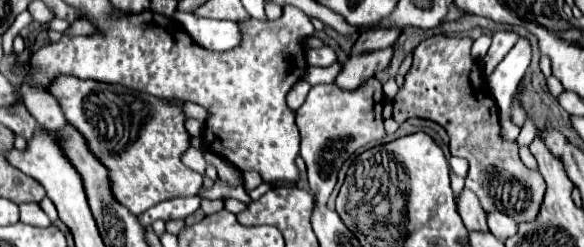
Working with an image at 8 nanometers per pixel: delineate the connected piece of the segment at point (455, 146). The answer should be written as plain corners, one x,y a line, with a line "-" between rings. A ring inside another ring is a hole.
434,35
424,39
414,49
414,61
404,77
402,91
394,97
392,117
404,123
412,117
430,119
442,125
450,137
450,153
464,157
470,163
466,187
480,199
484,211
502,211
516,223
532,221
538,215
546,183
538,171
530,171
518,157
518,145
500,139
498,109
490,97
490,89
482,77
478,63
470,55
472,39
456,39
-
480,73
480,87
484,87
484,103
478,101
472,87
472,75

